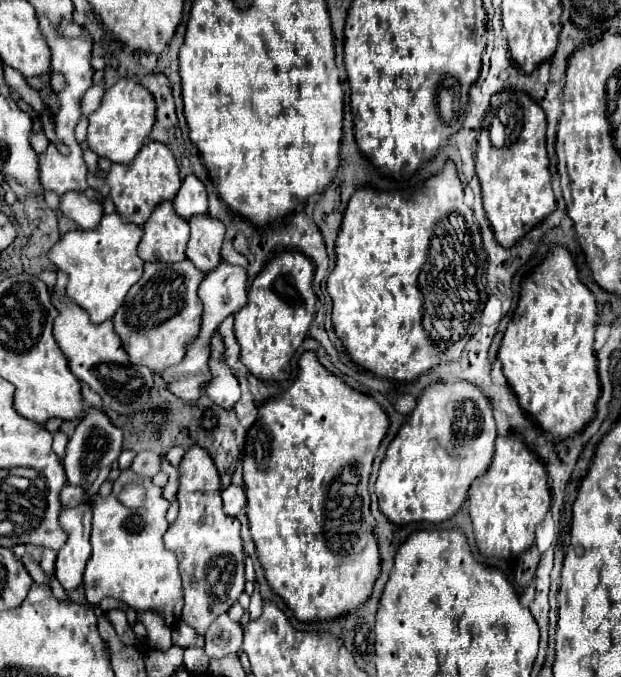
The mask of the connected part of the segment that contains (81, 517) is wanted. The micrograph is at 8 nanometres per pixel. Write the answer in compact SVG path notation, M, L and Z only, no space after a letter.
M80 505L64 509L64 513L60 513L60 527L68 539L56 555L56 579L68 591L82 583L84 565L90 557L92 507Z

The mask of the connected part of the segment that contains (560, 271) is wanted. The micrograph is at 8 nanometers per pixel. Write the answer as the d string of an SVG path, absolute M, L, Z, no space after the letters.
M552 245L548 255L536 265L528 283L520 285L520 299L512 321L504 333L498 349L504 377L518 397L520 407L534 418L535 424L547 431L554 441L563 441L576 435L584 423L592 421L594 405L600 395L598 361L594 355L594 331L596 331L596 299L590 289L580 283L576 265L562 245Z

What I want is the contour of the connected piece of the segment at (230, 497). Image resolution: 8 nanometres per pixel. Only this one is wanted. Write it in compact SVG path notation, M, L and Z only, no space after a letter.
M230 485L228 489L224 489L222 501L224 501L224 513L230 517L236 517L246 509L246 493L238 485Z

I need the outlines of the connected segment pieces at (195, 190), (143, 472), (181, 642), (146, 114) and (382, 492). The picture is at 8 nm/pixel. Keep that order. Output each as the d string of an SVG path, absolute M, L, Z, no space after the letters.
M188 175L182 181L182 187L180 187L180 191L172 203L174 203L176 213L184 219L190 219L190 215L208 213L206 187L202 185L202 181L196 175Z
M142 451L132 461L130 469L140 477L154 477L160 471L160 455L152 451Z
M182 623L178 627L172 627L172 643L182 647L182 649L188 649L188 647L204 647L204 637L202 635L196 635L194 629L190 629L190 625Z
M120 79L114 87L104 91L100 107L88 117L88 145L100 157L106 157L114 163L126 163L136 157L140 147L148 141L150 131L156 121L156 101L152 93L132 81Z
M438 381L428 385L418 397L416 407L408 415L406 423L392 439L386 449L384 461L380 465L376 495L380 501L380 511L398 525L410 521L428 521L440 523L450 519L466 501L468 487L484 475L494 455L494 439L496 439L496 423L492 417L492 405L488 397L468 381Z

